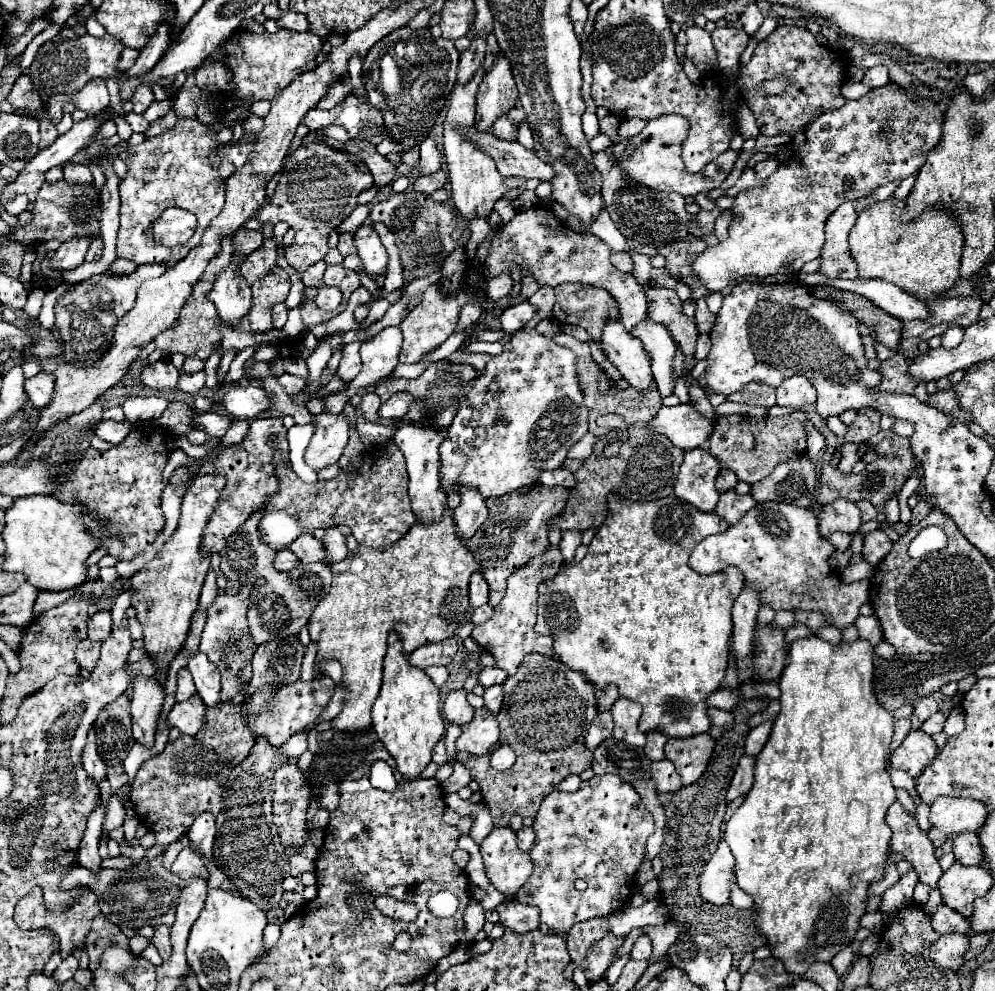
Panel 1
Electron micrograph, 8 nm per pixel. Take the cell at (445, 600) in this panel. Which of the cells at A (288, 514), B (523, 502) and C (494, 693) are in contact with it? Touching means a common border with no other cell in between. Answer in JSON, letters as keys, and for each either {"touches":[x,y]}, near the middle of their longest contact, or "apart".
{"A":{"touches":[392,542]},"B":{"touches":[472,555]},"C":"apart"}

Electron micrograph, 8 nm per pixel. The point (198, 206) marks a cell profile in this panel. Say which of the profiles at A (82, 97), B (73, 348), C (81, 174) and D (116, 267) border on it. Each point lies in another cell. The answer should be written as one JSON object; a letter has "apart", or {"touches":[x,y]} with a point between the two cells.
{"A":"apart","B":{"touches":[151,263]},"C":"apart","D":{"touches":[127,259]}}

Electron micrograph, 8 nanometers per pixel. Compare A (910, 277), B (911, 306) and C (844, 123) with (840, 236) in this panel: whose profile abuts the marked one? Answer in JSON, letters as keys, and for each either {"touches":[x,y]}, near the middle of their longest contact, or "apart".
{"A":{"touches":[849,246]},"B":{"touches":[836,278]},"C":{"touches":[827,219]}}

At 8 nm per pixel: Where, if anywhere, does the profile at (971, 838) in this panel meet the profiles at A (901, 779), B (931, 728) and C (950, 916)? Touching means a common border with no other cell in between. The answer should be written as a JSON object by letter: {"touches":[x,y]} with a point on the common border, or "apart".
{"A":"apart","B":"apart","C":"apart"}

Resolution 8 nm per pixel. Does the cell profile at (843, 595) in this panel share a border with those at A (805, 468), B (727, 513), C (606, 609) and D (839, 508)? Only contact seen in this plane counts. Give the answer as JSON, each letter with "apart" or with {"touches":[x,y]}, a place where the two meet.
{"A":{"touches":[786,503]},"B":{"touches":[744,514]},"C":{"touches":[717,571]},"D":{"touches":[818,524]}}

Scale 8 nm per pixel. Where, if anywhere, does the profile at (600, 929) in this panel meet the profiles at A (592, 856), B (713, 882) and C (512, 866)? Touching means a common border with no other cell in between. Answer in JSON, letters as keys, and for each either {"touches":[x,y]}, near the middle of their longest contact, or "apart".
{"A":{"touches":[584,921]},"B":"apart","C":"apart"}

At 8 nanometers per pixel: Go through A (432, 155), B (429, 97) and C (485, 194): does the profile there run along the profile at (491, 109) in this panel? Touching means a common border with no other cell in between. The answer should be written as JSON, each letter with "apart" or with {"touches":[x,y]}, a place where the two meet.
{"A":"apart","B":"apart","C":{"touches":[475,100]}}

